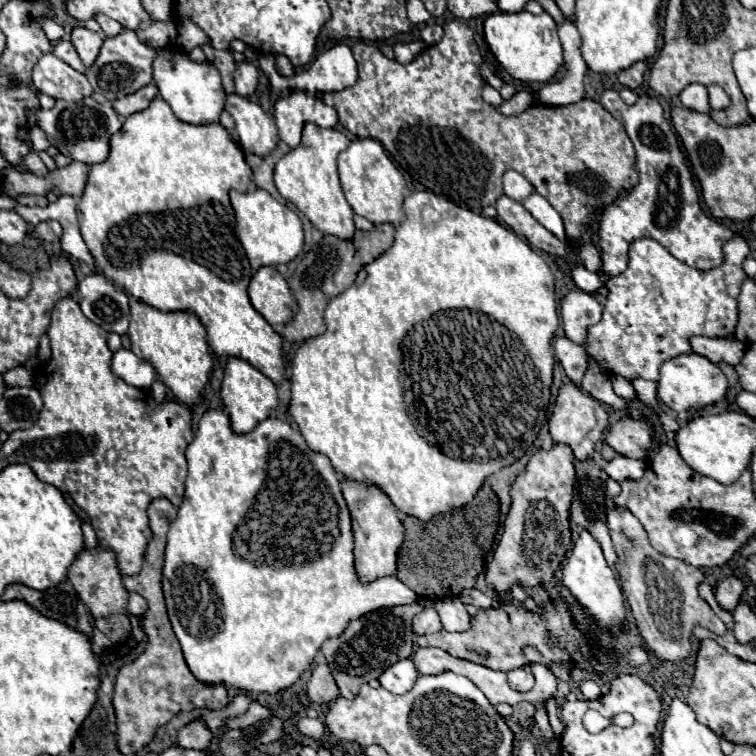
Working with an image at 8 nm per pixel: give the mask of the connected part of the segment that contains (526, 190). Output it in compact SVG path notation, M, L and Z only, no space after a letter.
M506 171L504 173L504 193L514 199L514 201L522 201L532 193L532 185L528 183L526 177L522 177L518 171Z

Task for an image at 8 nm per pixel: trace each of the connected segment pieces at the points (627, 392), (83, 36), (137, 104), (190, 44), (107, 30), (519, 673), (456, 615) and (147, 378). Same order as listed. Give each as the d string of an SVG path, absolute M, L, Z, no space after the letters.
M610 373L610 381L612 381L614 393L616 393L618 397L622 397L622 399L632 399L632 397L636 395L636 391L634 391L634 387L632 387L632 383L630 383L628 379L624 379L624 377L616 375L616 373Z
M86 27L72 29L72 45L78 51L78 55L86 67L90 67L96 61L100 47L102 47L102 41L104 41L104 37L100 33L94 33Z
M150 83L150 85L142 87L140 91L132 93L132 95L126 95L126 97L122 97L122 99L116 99L116 101L112 103L112 107L116 109L116 113L118 113L122 119L126 119L128 115L146 109L156 95L158 95L158 87L156 87L154 83Z
M180 17L178 19L178 45L182 45L184 51L192 51L194 47L202 47L202 45L210 45L208 35L192 21L188 21L188 17Z
M98 13L94 19L100 23L104 35L118 35L122 31L122 25L118 21L114 21L114 19L110 19L110 17L102 15L102 13Z
M514 669L508 673L508 683L514 691L526 693L534 687L534 675L532 673L524 673L524 669Z
M444 597L434 603L446 631L468 631L470 615L458 597Z
M118 349L112 359L112 371L132 387L148 389L156 379L152 363L136 357L130 349Z

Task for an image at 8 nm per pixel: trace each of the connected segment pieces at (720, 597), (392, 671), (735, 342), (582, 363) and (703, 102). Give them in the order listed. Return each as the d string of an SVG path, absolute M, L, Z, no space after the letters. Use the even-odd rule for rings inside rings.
M726 577L716 587L716 601L722 609L734 611L740 603L740 595L744 593L744 583L738 577Z
M400 659L398 663L394 663L392 667L388 667L382 675L380 675L380 685L384 689L388 689L390 693L402 695L406 691L412 689L412 685L418 679L418 671L414 667L414 663L410 659Z
M692 337L690 345L694 353L708 357L712 363L726 361L730 365L738 365L746 349L746 345L740 339L726 337Z
M556 337L554 351L556 351L556 361L566 371L566 377L574 385L580 385L588 367L588 357L584 353L584 347L578 343L572 343L568 337Z
M692 83L688 85L679 95L681 103L684 107L698 111L700 113L708 113L710 111L710 103L708 103L708 91L704 85Z

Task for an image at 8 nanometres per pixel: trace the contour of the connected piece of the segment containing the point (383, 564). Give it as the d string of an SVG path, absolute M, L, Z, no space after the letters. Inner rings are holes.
M342 477L342 493L348 503L352 515L352 529L354 529L354 557L356 557L356 571L362 581L374 581L384 575L396 575L396 553L404 541L404 525L398 519L398 511L390 497L376 487L374 483L360 483Z

